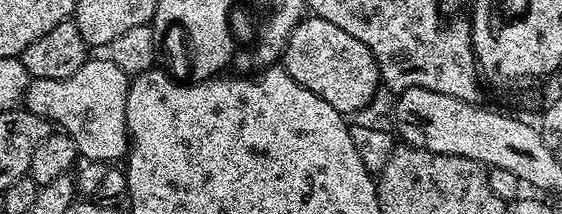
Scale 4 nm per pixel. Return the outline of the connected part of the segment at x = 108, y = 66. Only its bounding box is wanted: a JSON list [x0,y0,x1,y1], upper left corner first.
[23,59,131,162]

